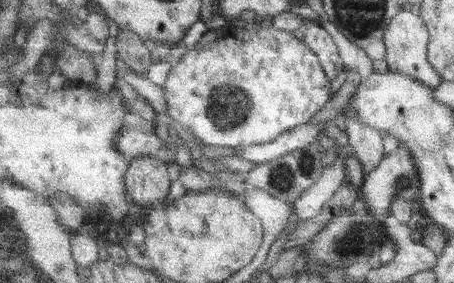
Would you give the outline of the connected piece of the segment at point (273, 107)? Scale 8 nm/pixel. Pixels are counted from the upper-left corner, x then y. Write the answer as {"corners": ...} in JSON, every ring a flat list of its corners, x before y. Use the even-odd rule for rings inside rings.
{"corners":[[229,24,221,28,216,27,213,30,208,30,197,43,195,49,192,51,189,50,187,56,182,59,182,63,179,63,175,67,172,66,170,70,168,80,164,84,164,92,170,116,180,124,189,127,192,133,203,142,224,147,257,146,276,142,282,134,292,131,298,126,310,123,310,119,328,105,330,93,332,93,332,81,330,80,330,76,326,74,325,67,317,52,308,43,298,39,294,31,281,29,280,27,276,27,275,24,270,27,261,24,261,26,255,26,254,28,238,27]]}

